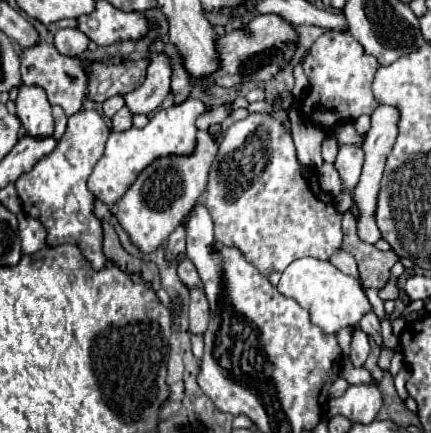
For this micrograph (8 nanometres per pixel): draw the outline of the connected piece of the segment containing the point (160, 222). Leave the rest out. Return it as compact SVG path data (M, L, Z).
M206 118L204 128L196 134L196 152L192 152L192 156L156 158L148 168L144 168L144 172L140 172L136 182L118 200L118 222L142 252L152 252L166 242L172 230L182 222L204 192L204 184L208 184L208 168L212 164L212 156L216 156L216 142L206 134L208 124L210 120Z

